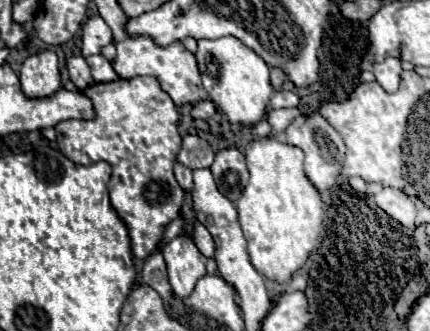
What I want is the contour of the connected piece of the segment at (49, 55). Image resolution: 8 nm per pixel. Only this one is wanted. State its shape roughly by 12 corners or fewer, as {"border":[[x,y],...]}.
{"border":[[30,54],[20,68],[26,96],[58,92],[58,56]]}

